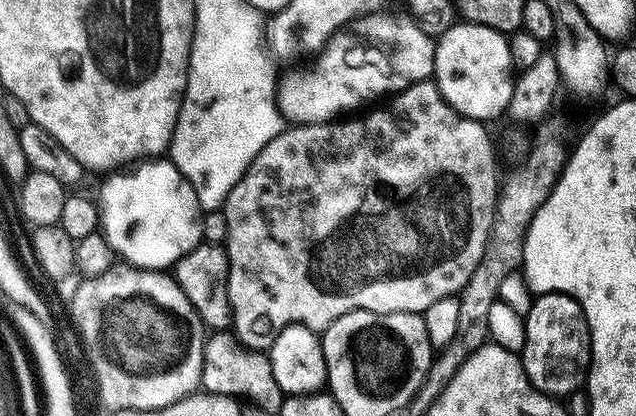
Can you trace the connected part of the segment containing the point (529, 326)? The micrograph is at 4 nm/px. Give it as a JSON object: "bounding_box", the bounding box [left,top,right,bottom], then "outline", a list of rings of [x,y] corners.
{"bounding_box":[520,294,590,399],"outline":[[[543,294],[532,301],[523,317],[525,343],[520,351],[521,363],[533,388],[553,398],[563,399],[586,382],[590,359],[589,326],[582,307],[567,294]]]}

